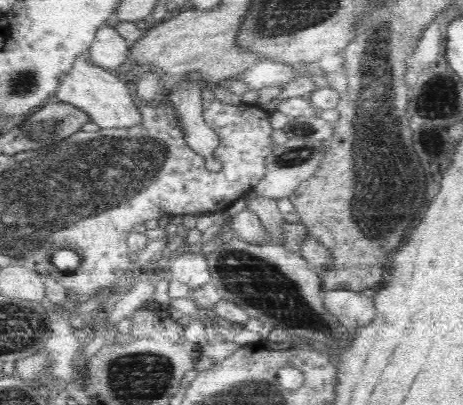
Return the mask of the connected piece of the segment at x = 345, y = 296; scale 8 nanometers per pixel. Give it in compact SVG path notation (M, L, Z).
M348 288L331 289L327 290L325 298L326 309L332 311L336 319L350 330L359 330L377 314L374 298L367 298L361 291Z

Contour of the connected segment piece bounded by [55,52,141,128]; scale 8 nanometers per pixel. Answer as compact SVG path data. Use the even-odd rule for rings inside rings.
M87 52L78 54L68 68L68 72L62 72L58 79L58 88L55 96L62 102L69 102L86 111L92 121L101 128L112 126L132 126L141 120L141 115L136 111L132 97L128 93L126 83L114 74L112 69L102 68L89 60Z

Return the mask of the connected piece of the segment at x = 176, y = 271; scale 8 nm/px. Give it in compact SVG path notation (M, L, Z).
M188 249L172 262L170 274L174 280L187 284L191 290L211 281L207 258L202 252L194 249Z

